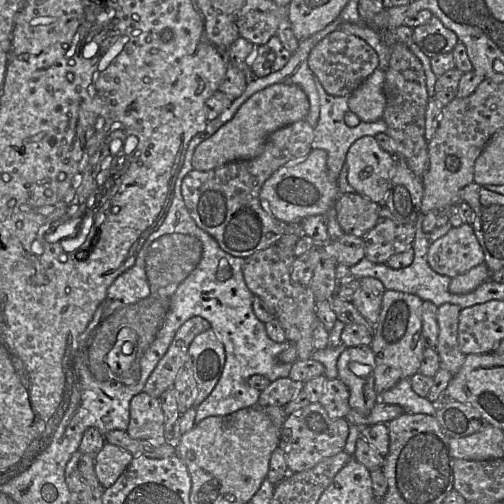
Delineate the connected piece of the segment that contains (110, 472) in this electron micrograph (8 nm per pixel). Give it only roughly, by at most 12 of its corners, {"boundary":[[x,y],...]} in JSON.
{"boundary":[[105,442],[95,457],[104,489],[126,470],[133,455]]}

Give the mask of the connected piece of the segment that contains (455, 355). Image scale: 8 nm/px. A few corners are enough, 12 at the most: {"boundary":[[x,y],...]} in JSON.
{"boundary":[[437,308],[435,350],[440,368],[455,375],[466,355],[458,345],[461,308]]}

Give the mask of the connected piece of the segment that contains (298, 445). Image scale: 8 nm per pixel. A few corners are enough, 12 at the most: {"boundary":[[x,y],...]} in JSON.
{"boundary":[[319,402],[287,416],[278,447],[298,473],[342,452],[349,423]]}

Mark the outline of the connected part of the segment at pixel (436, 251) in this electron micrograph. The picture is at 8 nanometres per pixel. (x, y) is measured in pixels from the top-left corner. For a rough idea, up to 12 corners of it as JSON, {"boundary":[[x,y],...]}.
{"boundary":[[472,225],[430,242],[427,262],[451,279],[484,263]]}

